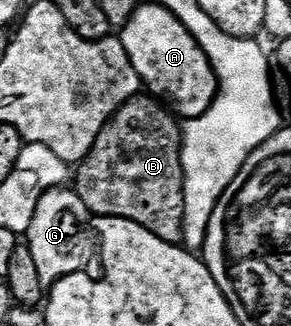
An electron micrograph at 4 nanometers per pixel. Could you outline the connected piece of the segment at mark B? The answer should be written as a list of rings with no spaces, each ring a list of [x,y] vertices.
[[[139,96],[129,98],[129,100],[118,109],[108,120],[108,124],[104,124],[104,128],[100,132],[100,136],[96,136],[94,147],[83,162],[77,163],[76,166],[76,182],[78,178],[78,186],[76,192],[80,196],[80,200],[84,200],[87,211],[91,215],[99,214],[97,217],[102,220],[112,218],[123,218],[124,220],[132,220],[136,224],[140,224],[140,228],[148,228],[148,232],[152,232],[152,236],[160,236],[160,240],[172,242],[175,244],[182,242],[184,236],[184,176],[182,175],[182,126],[179,119],[161,101],[155,100],[150,96]]]

